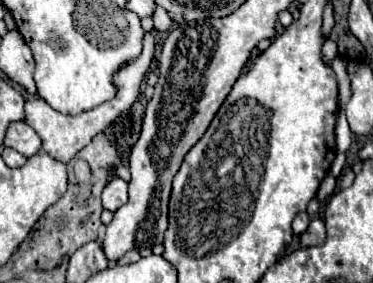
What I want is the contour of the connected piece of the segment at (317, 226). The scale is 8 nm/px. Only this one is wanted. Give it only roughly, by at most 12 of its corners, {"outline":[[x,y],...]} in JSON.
{"outline":[[311,220],[307,232],[299,236],[303,248],[323,244],[325,224]]}

